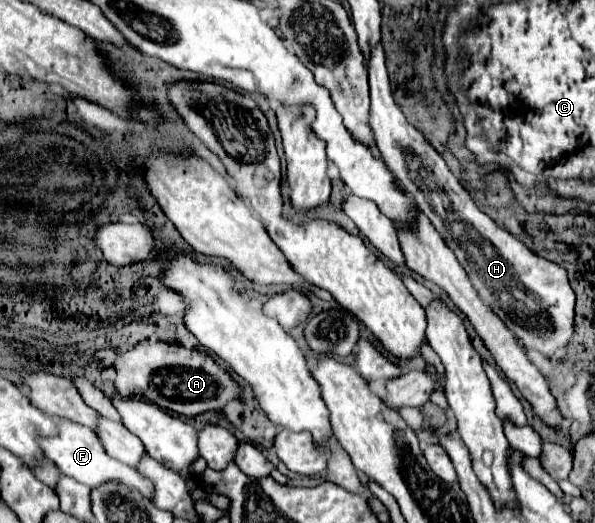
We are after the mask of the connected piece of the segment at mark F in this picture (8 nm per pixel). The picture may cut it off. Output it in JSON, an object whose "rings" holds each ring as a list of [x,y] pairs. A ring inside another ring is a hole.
{"rings":[[[63,421],[63,423],[59,423],[59,435],[51,437],[51,439],[41,439],[41,447],[43,447],[45,455],[57,465],[57,469],[63,475],[69,475],[69,477],[77,479],[79,483],[89,485],[91,489],[95,489],[95,487],[99,487],[103,483],[115,481],[115,483],[125,485],[127,489],[133,489],[133,491],[141,493],[149,501],[153,501],[153,491],[155,491],[153,483],[145,475],[141,475],[137,469],[131,469],[129,465],[109,457],[105,447],[99,443],[97,435],[93,431],[89,431],[87,427]]]}

